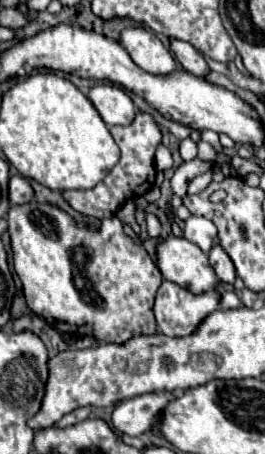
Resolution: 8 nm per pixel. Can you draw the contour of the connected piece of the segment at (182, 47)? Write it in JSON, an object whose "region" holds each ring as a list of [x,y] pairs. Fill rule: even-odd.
{"region":[[[170,39],[170,51],[174,53],[174,57],[178,59],[178,63],[192,75],[196,77],[204,77],[210,69],[202,57],[202,53],[198,53],[190,43],[186,41],[178,41],[178,39]]]}

